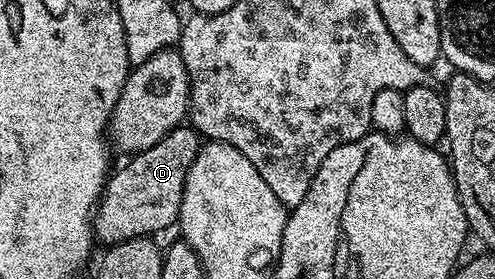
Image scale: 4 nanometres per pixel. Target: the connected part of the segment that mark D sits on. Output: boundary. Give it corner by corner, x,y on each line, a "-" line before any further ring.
180,126
173,129
157,146
136,152
124,168
116,167
110,173
107,187
99,198
93,213
93,236
103,246
120,244
138,236
154,237
154,232
174,229
179,222
181,198
185,190
185,178
193,158
197,158
201,137
194,128

